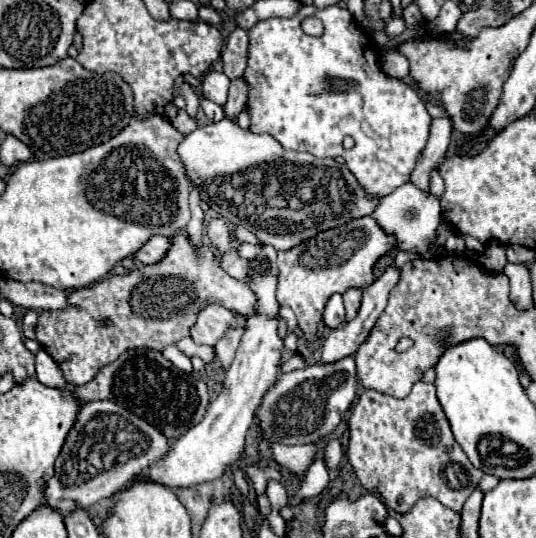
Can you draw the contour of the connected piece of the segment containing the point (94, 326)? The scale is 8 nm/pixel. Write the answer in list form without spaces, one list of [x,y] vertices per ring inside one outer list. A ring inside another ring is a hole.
[[[180,231],[170,237],[170,249],[156,265],[132,269],[126,275],[110,275],[84,289],[72,291],[68,295],[68,309],[42,311],[36,325],[36,339],[44,351],[60,365],[64,379],[70,385],[86,385],[100,367],[116,361],[126,349],[150,347],[162,351],[164,347],[190,337],[190,327],[196,323],[196,313],[200,313],[200,309],[210,303],[220,303],[226,309],[236,309],[242,315],[250,315],[254,313],[256,297],[244,281],[232,279],[228,273],[224,273],[224,269],[220,269],[218,257],[208,245],[196,247],[192,245],[188,233]]]

